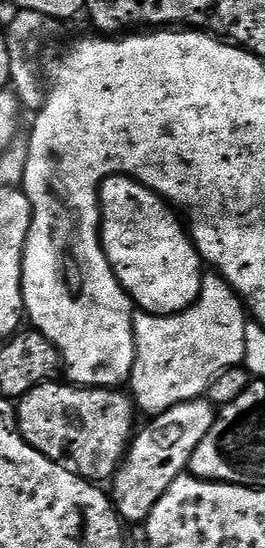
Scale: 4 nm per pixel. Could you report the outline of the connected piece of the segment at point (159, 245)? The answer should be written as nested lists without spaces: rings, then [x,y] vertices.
[[[111,175],[100,185],[100,243],[123,294],[150,315],[177,315],[200,296],[202,260],[177,212],[137,179]]]

